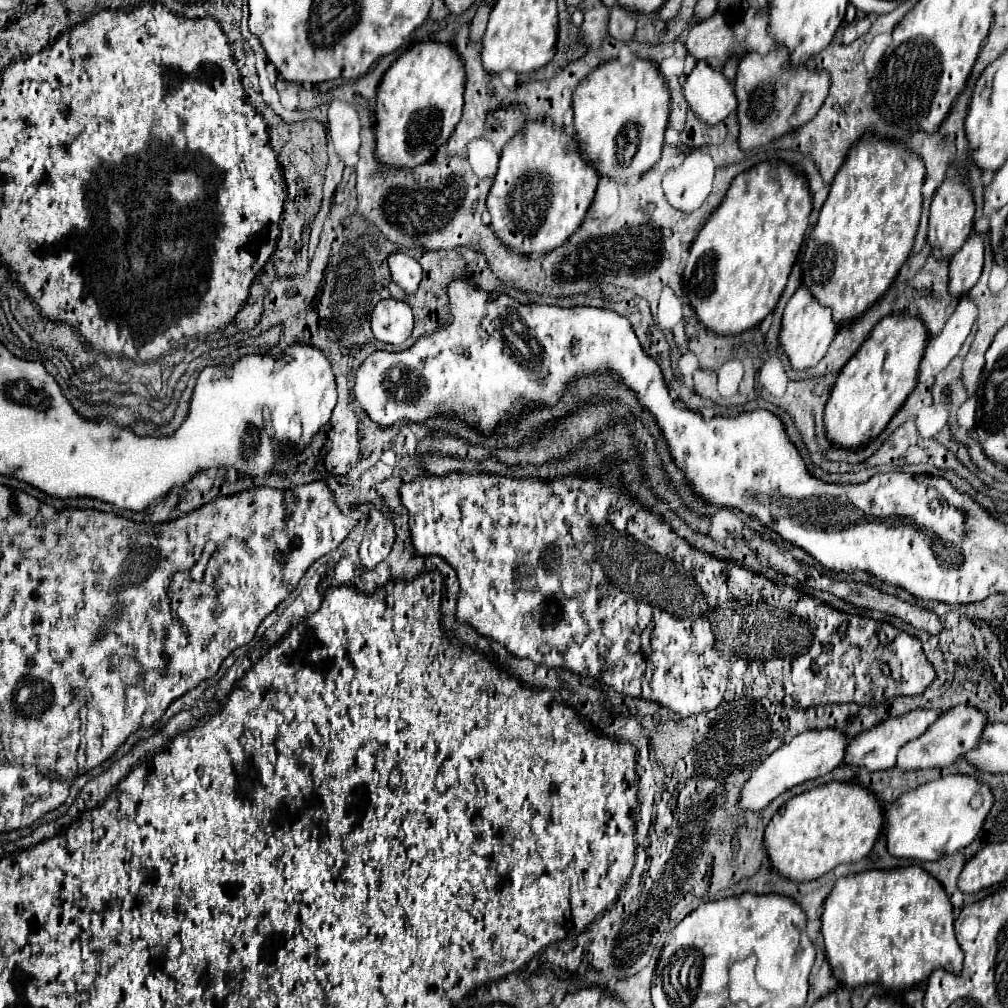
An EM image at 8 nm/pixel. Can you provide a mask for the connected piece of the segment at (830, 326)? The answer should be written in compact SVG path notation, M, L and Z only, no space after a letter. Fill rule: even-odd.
M800 286L786 304L782 318L782 334L780 334L780 346L784 354L790 358L792 368L806 370L816 366L828 352L836 332L838 332L838 324L834 322L830 308L818 304L818 300L806 290L806 286Z

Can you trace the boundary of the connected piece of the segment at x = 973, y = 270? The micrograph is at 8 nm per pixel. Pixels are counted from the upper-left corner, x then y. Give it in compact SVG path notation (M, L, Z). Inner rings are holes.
M970 234L964 246L950 258L950 280L948 290L954 298L966 294L980 278L984 266L984 238Z

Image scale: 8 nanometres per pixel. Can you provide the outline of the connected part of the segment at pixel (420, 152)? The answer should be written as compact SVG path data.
M442 42L410 46L384 74L376 100L378 160L394 168L414 168L430 160L450 138L462 114L464 62L458 50Z

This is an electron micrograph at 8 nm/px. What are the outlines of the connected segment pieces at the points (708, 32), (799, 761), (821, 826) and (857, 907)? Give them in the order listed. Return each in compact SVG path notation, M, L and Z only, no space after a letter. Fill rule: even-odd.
M748 8L746 14L734 25L727 23L726 17L722 16L721 12L714 12L710 18L694 26L686 38L688 54L692 54L696 60L706 60L714 68L722 68L730 54L740 58L744 52L754 50L760 54L768 54L772 48L774 48L774 38L770 34L768 10L752 10L752 8Z
M826 728L826 730L808 730L804 734L798 734L794 740L772 752L750 776L750 780L744 784L742 794L740 794L740 806L744 810L762 810L766 808L776 796L780 796L784 790L798 786L806 780L820 778L828 772L832 772L836 766L844 762L846 748L848 748L850 736L836 728Z
M828 782L802 792L772 816L766 826L764 844L772 866L792 882L814 880L834 866L862 860L874 846L884 824L878 796L850 782Z
M906 866L894 870L868 870L854 876L840 878L824 902L822 938L830 968L844 986L882 984L886 988L902 990L918 986L928 980L930 972L944 968L948 972L962 970L962 948L954 936L954 912L942 884L920 866Z

